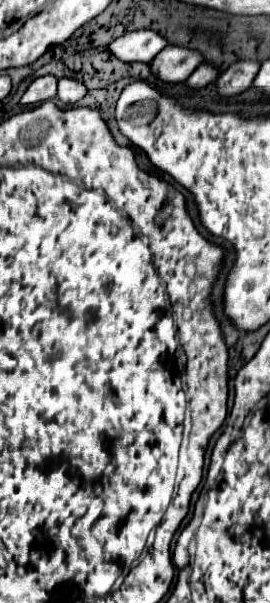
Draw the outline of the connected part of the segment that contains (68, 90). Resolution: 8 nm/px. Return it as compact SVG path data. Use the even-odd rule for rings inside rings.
M62 78L58 80L58 100L62 100L64 104L76 104L78 100L82 100L86 96L86 86L78 80L72 78Z

